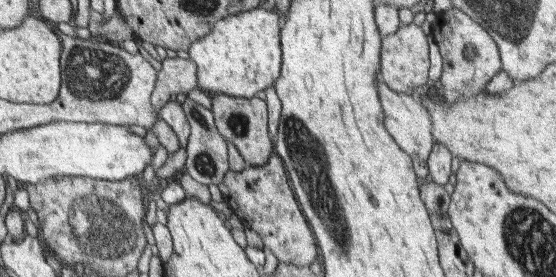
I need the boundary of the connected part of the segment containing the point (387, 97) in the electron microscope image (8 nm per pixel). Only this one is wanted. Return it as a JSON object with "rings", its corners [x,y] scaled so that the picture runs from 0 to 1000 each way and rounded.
{"rings":[[[678,274],[680,336],[687,386],[691,390],[691,458],[712,516],[741,570],[743,606],[748,632],[759,646],[772,628],[768,574],[775,556],[782,505],[777,502],[772,401],[763,372],[745,361],[739,336],[714,336],[701,321],[694,296]]]}

